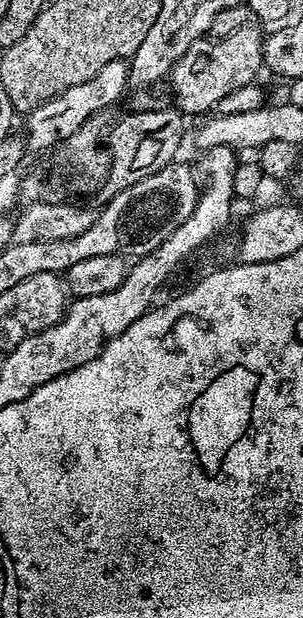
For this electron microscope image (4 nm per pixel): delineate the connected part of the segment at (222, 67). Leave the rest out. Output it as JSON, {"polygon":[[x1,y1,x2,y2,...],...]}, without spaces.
{"polygon":[[239,28,220,40,202,38,193,41,169,71,171,92,175,95,174,107,188,117,197,112,205,114,213,110,217,102,225,98,225,94,231,94,233,90,252,83,259,68,261,72,264,67,263,38,264,33,255,28]]}

